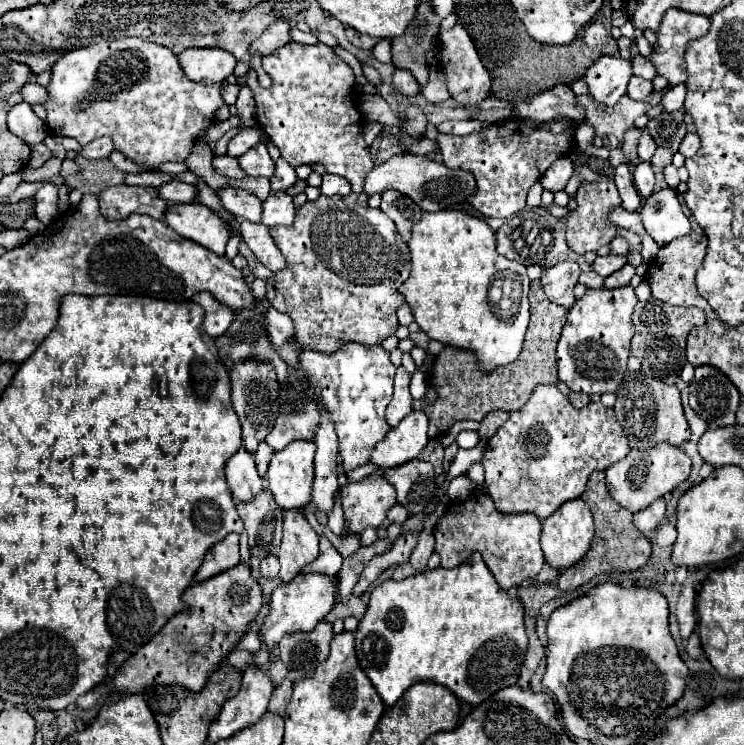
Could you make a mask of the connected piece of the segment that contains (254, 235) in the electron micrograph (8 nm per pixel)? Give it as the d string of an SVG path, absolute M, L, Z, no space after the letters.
M242 222L240 224L240 234L248 248L254 252L254 256L272 272L284 268L284 256L280 248L276 246L274 238L270 236L270 230L264 224L252 224L252 222Z

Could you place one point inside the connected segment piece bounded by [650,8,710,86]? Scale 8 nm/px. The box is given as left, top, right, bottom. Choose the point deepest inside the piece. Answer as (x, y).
(677, 28)

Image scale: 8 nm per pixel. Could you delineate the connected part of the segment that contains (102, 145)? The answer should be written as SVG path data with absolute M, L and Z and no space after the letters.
M98 138L98 140L92 140L90 144L82 146L82 148L76 152L76 156L90 158L90 160L94 160L94 158L108 158L108 154L110 154L112 150L114 150L112 140L108 140L108 138Z

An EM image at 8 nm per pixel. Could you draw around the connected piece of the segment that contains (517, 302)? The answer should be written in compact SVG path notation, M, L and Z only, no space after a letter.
M462 210L424 212L408 242L412 270L398 292L414 312L414 320L432 340L474 350L482 368L492 370L516 360L528 326L526 266L496 252L492 228Z

